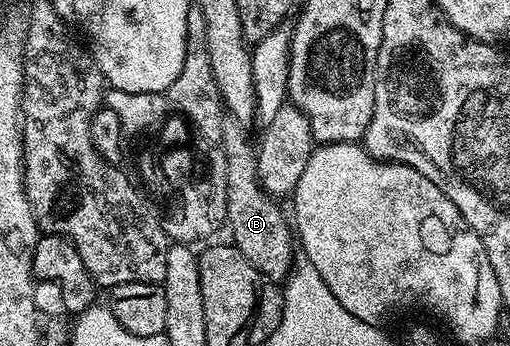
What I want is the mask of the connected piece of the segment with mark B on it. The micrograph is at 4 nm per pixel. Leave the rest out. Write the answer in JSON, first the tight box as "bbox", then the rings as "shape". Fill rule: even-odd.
{"bbox":[219,117,294,279],"shape":[[[225,117],[222,124],[222,140],[219,150],[226,156],[226,180],[228,181],[227,229],[232,229],[231,241],[240,249],[246,260],[267,279],[285,277],[294,261],[294,238],[290,222],[260,189],[256,176],[256,150],[248,143],[245,123],[239,118]],[[289,230],[289,232],[288,232]],[[293,246],[293,250],[292,250]]]}

